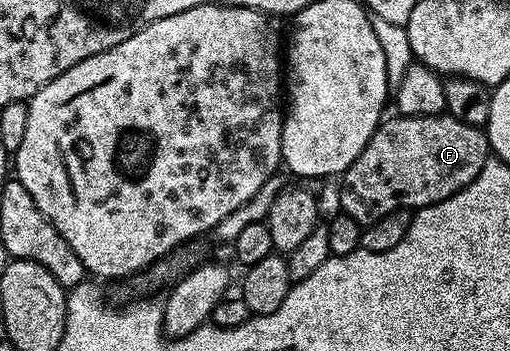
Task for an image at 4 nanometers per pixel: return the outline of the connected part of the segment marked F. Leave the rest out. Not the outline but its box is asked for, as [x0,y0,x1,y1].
[340,115,491,227]

